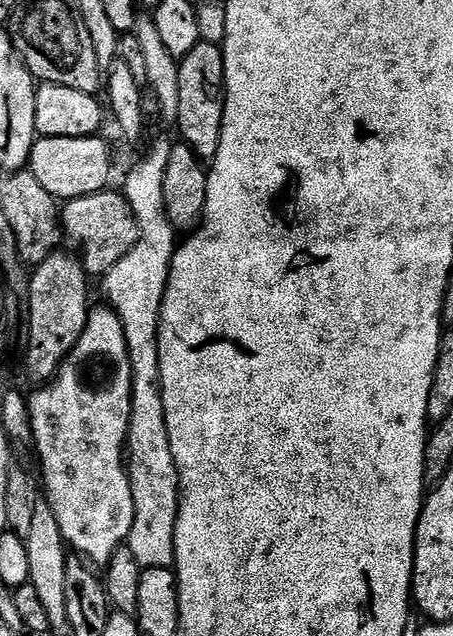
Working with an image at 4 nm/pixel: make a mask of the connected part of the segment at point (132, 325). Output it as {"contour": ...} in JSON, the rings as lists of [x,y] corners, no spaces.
{"contour":[[[157,137],[149,154],[125,177],[123,192],[137,220],[137,242],[111,271],[105,274],[105,297],[123,323],[127,351],[133,372],[131,419],[127,438],[127,472],[131,499],[135,499],[135,523],[131,523],[127,548],[142,569],[173,569],[175,559],[175,523],[181,502],[181,484],[167,435],[167,419],[161,394],[157,328],[161,322],[161,304],[169,282],[169,268],[175,252],[175,230],[165,214],[163,179],[167,159],[174,142]]]}

